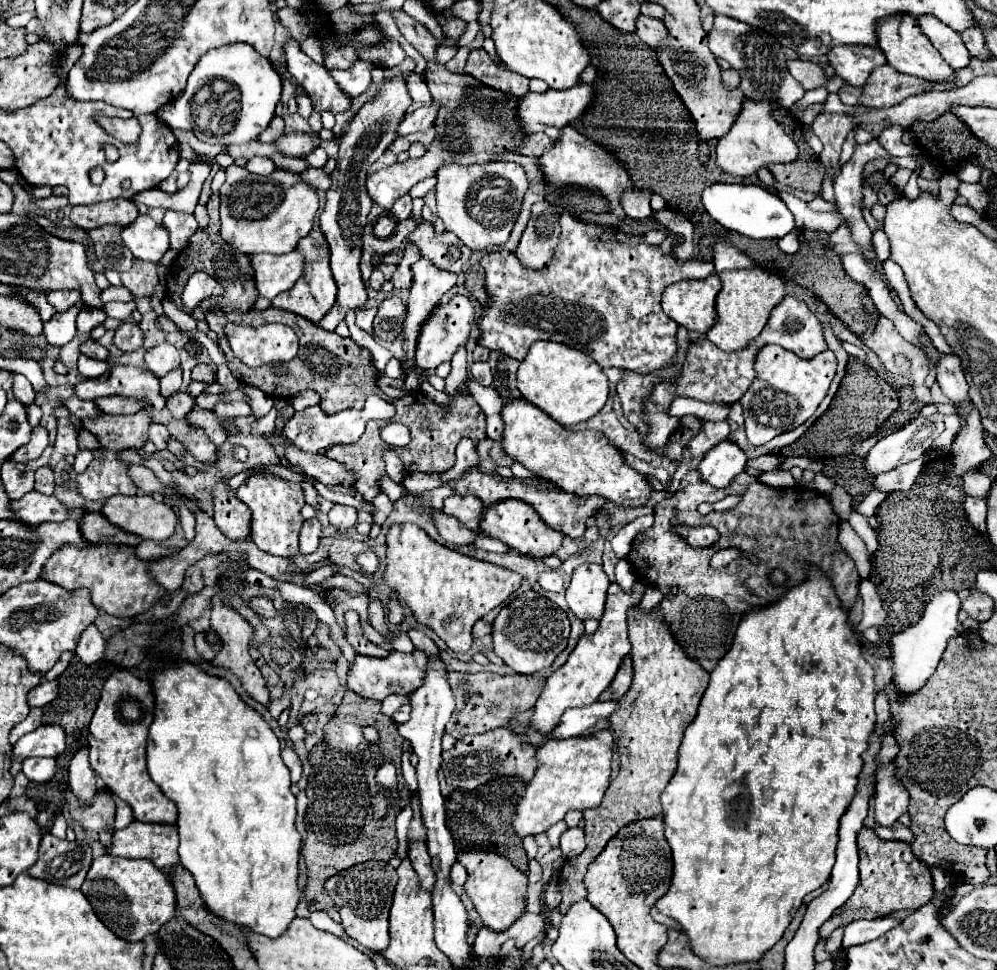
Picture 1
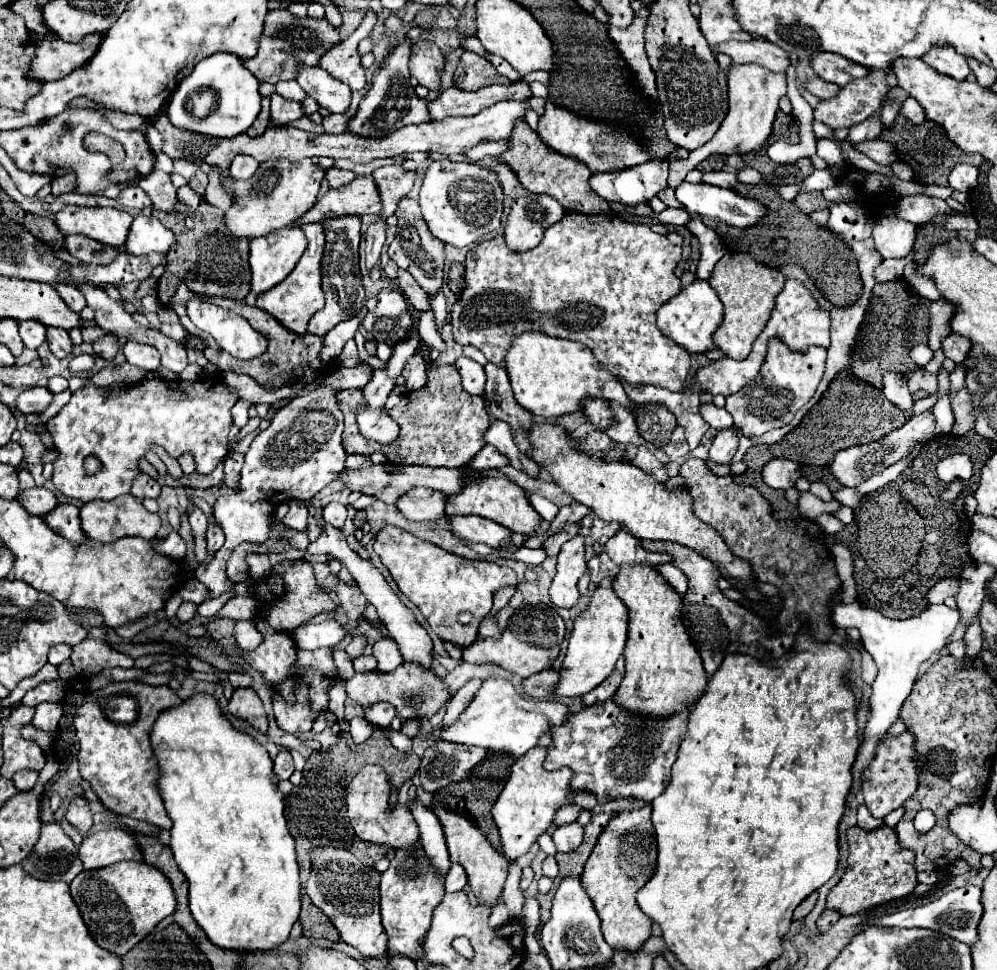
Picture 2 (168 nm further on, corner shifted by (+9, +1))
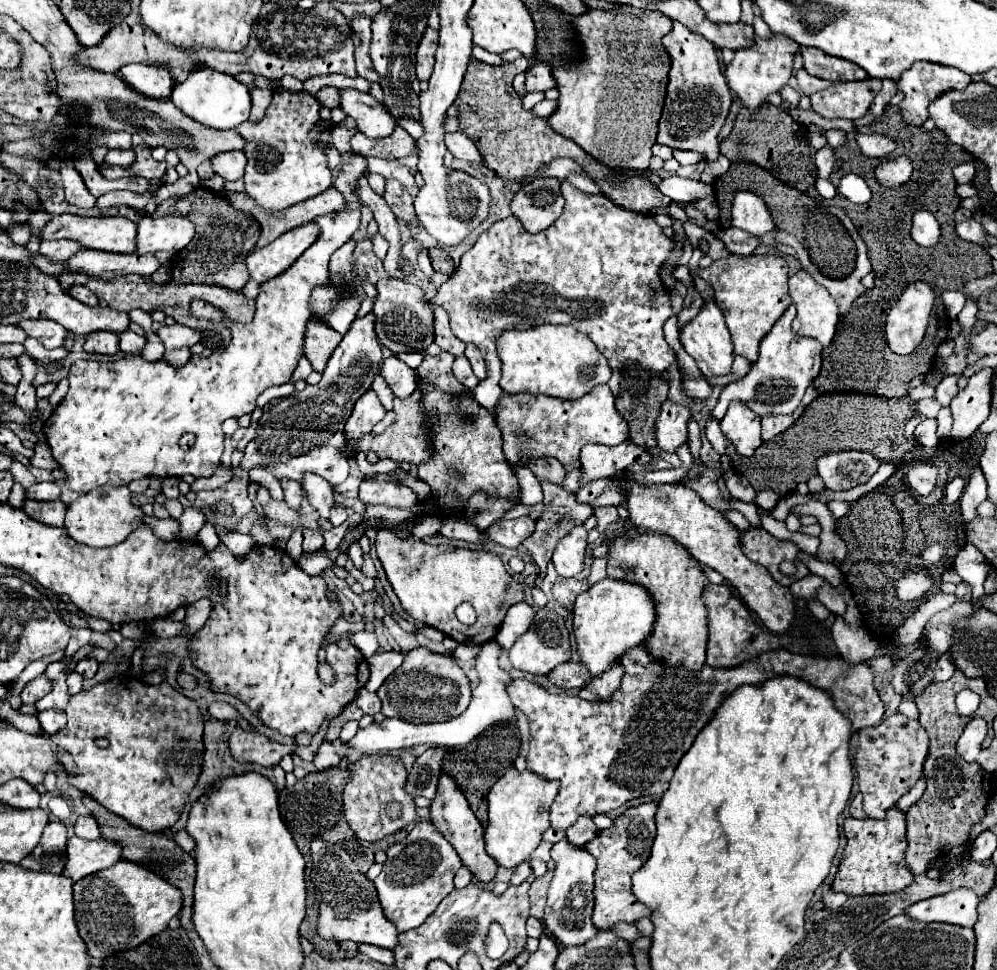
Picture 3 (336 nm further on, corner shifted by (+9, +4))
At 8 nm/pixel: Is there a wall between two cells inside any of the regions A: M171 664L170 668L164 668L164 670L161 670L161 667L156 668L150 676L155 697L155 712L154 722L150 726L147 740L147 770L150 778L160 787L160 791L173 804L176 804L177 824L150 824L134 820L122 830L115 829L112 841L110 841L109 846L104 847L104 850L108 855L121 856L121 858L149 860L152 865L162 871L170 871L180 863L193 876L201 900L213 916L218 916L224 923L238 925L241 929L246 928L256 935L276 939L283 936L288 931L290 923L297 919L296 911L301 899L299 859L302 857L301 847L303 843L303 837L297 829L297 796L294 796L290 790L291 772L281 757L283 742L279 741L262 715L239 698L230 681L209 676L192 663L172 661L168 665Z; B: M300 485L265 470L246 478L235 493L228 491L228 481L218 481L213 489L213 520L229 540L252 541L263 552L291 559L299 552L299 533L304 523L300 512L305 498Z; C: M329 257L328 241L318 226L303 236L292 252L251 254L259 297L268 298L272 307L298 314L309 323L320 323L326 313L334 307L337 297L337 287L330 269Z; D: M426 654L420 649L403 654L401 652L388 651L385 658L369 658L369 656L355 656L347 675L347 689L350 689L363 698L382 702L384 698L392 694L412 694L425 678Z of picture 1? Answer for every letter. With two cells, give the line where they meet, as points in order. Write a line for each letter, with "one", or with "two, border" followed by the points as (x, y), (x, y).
A: two, border (176, 825), (178, 844), (179, 862)
B: two, border (235, 493), (234, 495), (248, 509), (248, 537), (251, 540)
C: two, border (295, 249), (303, 255), (302, 272), (291, 287), (282, 291), (271, 300)
D: one

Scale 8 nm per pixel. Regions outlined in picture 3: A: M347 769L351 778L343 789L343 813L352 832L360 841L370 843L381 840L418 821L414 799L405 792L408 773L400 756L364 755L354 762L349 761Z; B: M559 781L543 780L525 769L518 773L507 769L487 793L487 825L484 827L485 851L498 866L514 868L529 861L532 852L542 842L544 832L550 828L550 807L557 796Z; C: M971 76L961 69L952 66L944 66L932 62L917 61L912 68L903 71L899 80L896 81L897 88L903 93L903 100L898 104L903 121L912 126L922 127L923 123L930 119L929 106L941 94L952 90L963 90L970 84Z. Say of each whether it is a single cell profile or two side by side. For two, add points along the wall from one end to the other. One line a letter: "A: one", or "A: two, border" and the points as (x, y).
A: one
B: one
C: one

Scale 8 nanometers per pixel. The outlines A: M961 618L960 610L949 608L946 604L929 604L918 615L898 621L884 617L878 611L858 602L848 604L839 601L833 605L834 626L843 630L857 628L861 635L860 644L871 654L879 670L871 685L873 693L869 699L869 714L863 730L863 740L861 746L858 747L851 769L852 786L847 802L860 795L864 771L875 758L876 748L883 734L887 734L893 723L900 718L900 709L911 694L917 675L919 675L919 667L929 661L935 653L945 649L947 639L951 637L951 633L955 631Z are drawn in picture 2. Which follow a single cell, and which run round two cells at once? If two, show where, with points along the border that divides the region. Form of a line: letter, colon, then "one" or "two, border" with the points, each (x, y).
A: one

